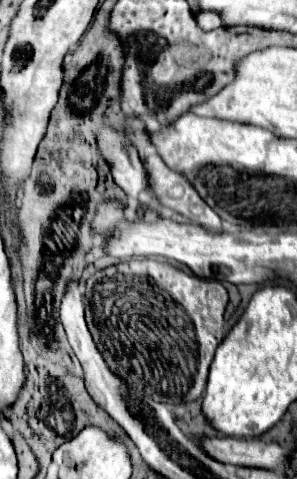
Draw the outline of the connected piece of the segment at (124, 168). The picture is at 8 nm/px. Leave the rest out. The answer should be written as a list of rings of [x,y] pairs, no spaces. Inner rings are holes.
[[[112,130],[98,132],[98,148],[108,164],[112,164],[114,182],[126,192],[128,198],[138,198],[142,192],[150,192],[150,178],[144,170],[136,148],[128,140],[120,140]]]

